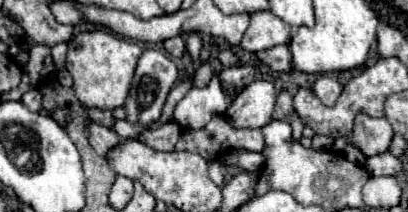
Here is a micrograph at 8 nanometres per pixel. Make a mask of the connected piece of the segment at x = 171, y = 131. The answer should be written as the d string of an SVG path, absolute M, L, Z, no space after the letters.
M164 123L162 127L158 129L152 129L152 131L142 131L138 135L138 139L154 149L154 151L174 151L174 145L176 141L180 139L180 125L178 123Z

